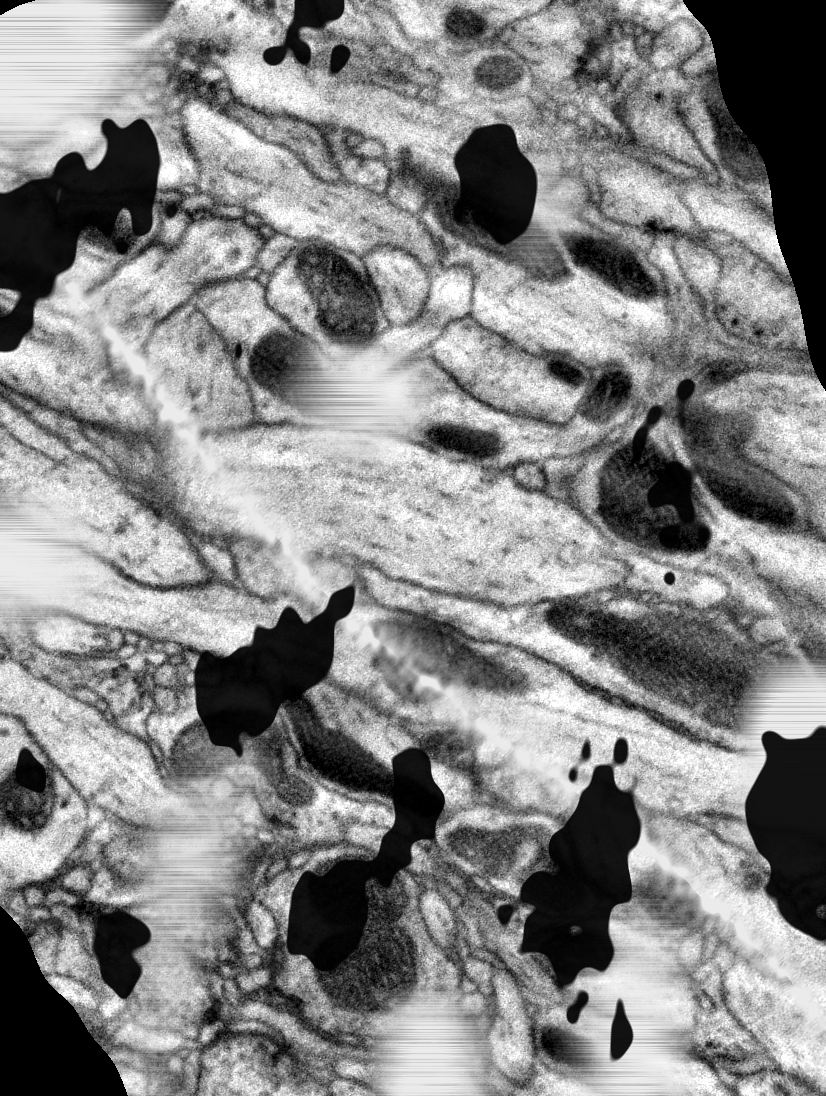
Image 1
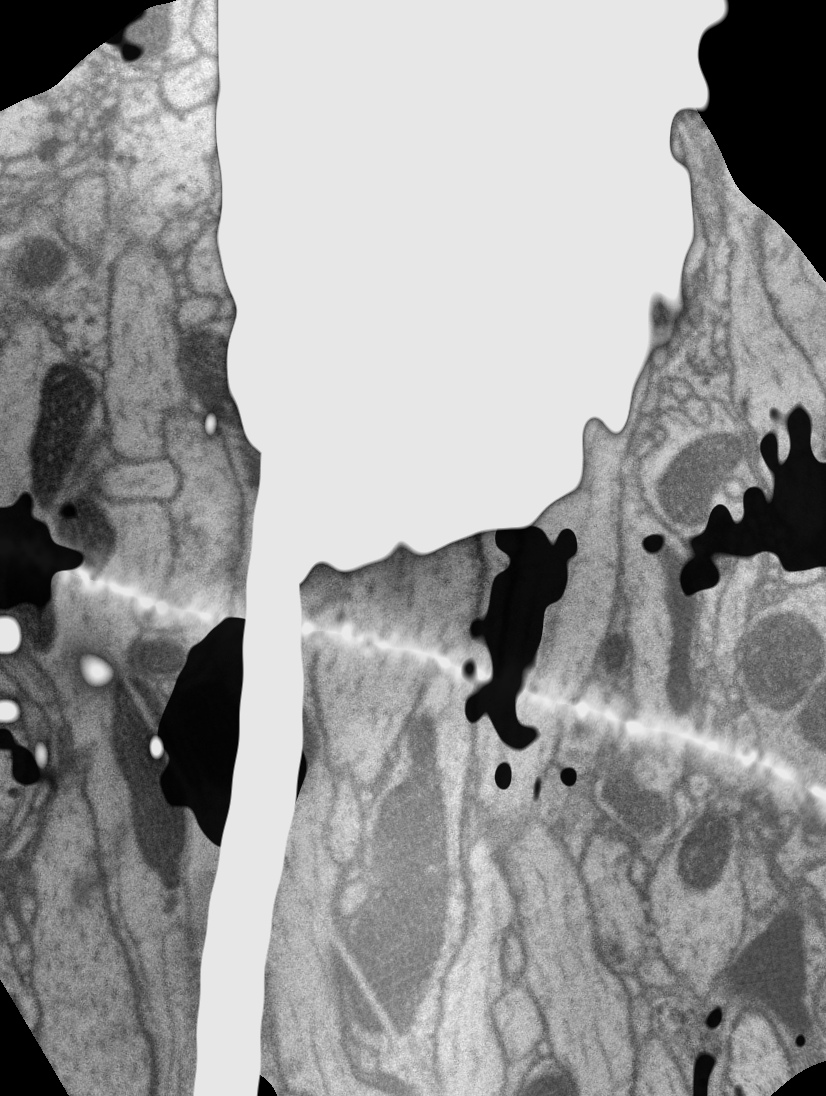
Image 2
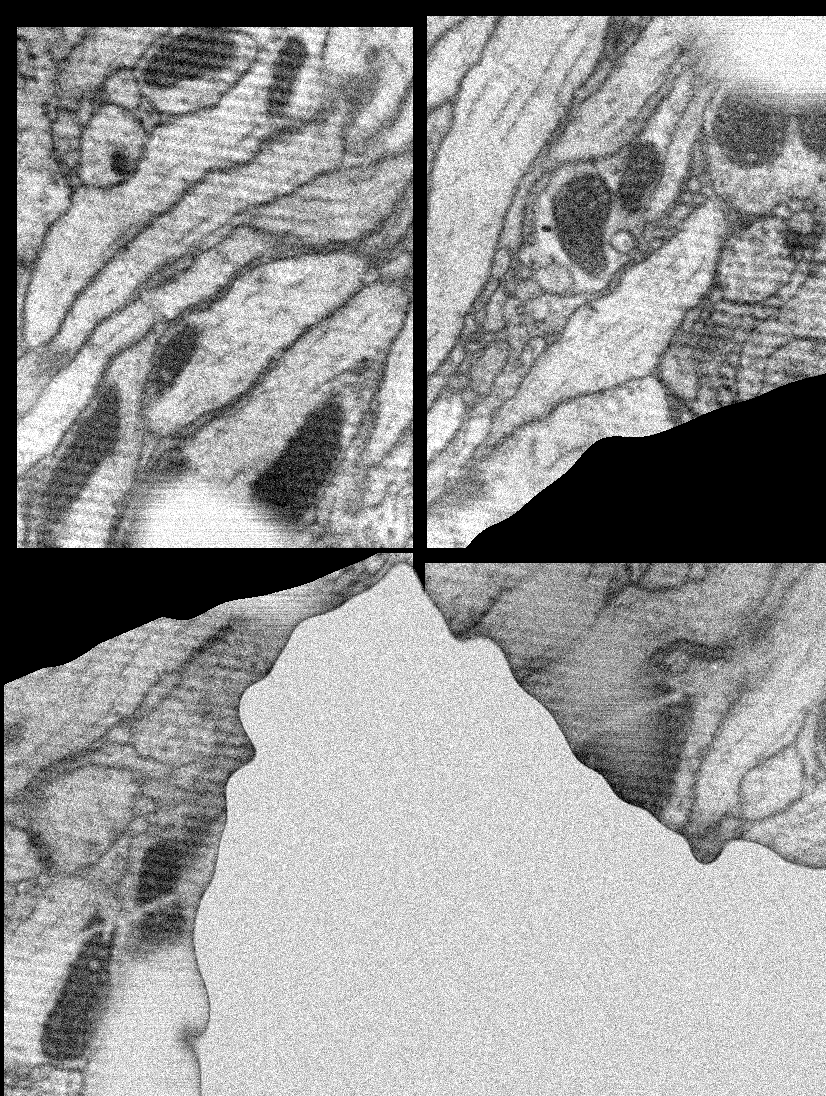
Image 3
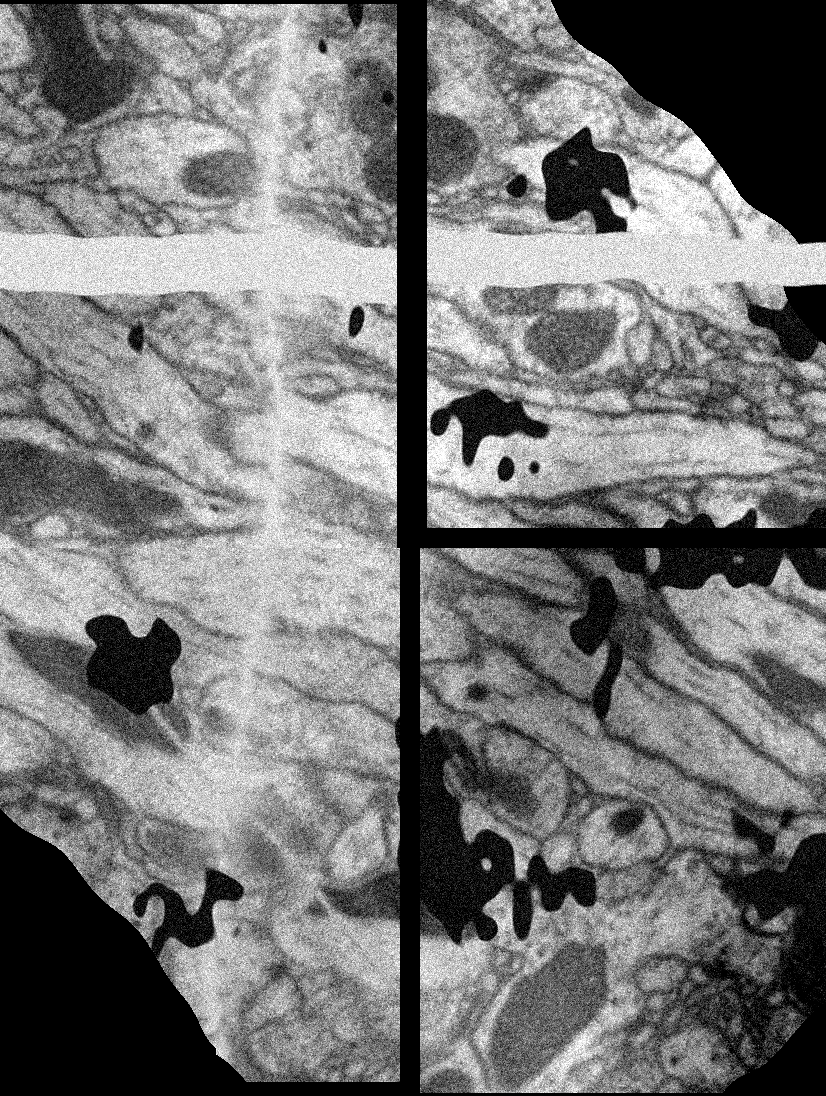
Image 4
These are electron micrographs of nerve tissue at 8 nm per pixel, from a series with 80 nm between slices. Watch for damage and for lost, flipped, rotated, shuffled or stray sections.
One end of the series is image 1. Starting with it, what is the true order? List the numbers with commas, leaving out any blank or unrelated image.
1, 2, 3, 4

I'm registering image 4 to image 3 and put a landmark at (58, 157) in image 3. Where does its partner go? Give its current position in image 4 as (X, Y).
(650, 877)

